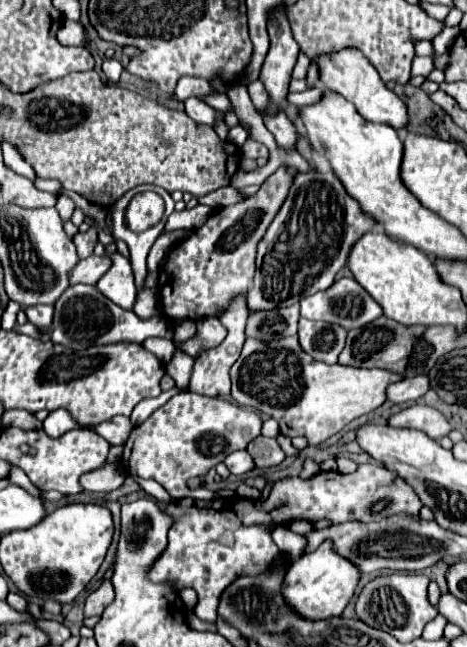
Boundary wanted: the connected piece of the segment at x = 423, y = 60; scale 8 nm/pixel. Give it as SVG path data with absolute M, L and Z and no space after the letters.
M415 57L413 59L413 67L411 67L411 77L415 75L423 75L427 77L433 71L433 61L427 57Z

